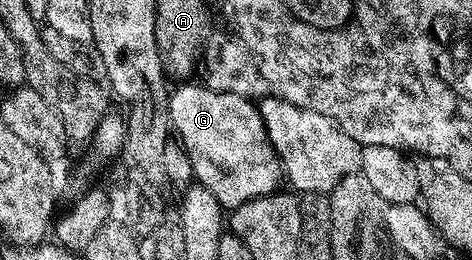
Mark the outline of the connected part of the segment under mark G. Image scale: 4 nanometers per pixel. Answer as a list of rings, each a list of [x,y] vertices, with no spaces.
[[[189,83],[187,86],[180,86],[180,88],[171,93],[168,98],[168,118],[171,124],[171,127],[174,129],[175,135],[176,132],[178,135],[179,143],[183,144],[185,152],[188,153],[188,160],[192,163],[192,174],[193,177],[202,185],[206,186],[206,190],[210,190],[210,194],[214,194],[214,198],[218,198],[220,207],[225,210],[231,210],[242,206],[246,203],[247,200],[253,200],[259,196],[271,196],[273,192],[277,191],[282,184],[282,169],[280,166],[280,159],[276,157],[276,151],[272,149],[272,143],[268,137],[268,131],[266,126],[262,122],[260,117],[260,109],[255,103],[247,96],[239,96],[233,92],[215,92],[210,90],[206,86],[201,86],[199,83],[192,84]]]

